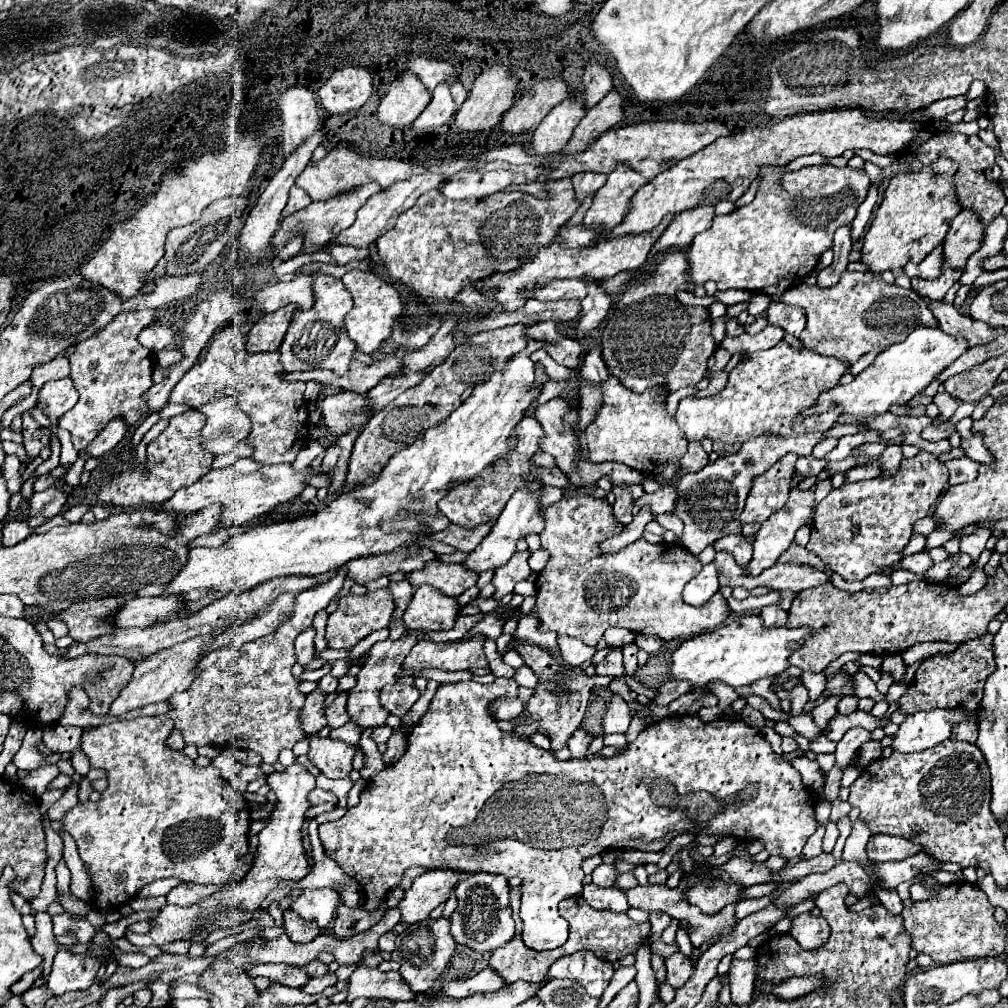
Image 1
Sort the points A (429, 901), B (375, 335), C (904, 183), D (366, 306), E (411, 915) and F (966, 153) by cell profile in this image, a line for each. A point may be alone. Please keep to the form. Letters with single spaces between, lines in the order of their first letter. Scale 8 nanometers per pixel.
A E
B D
C
F

